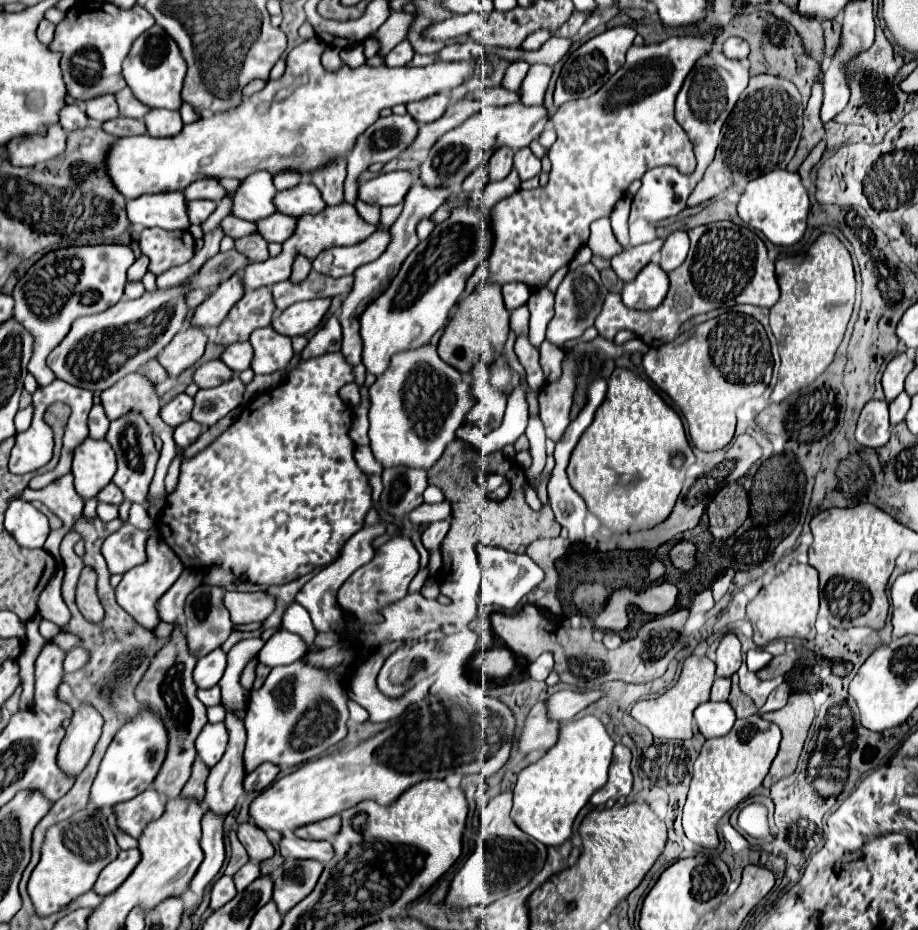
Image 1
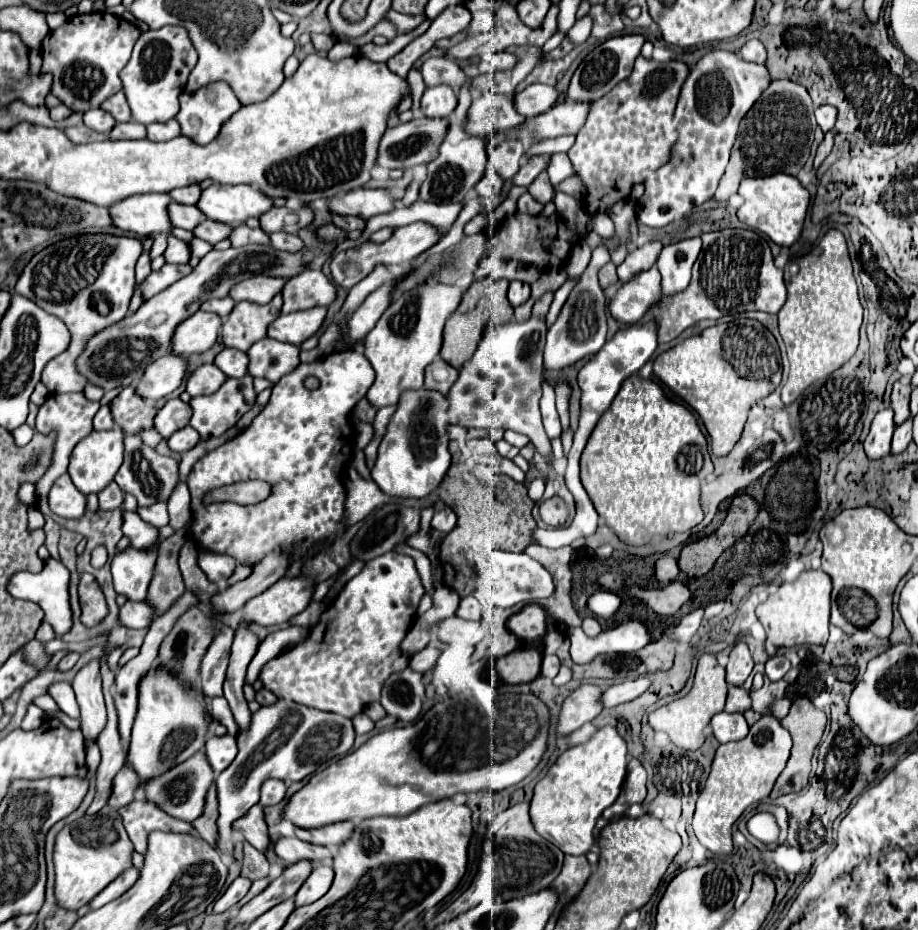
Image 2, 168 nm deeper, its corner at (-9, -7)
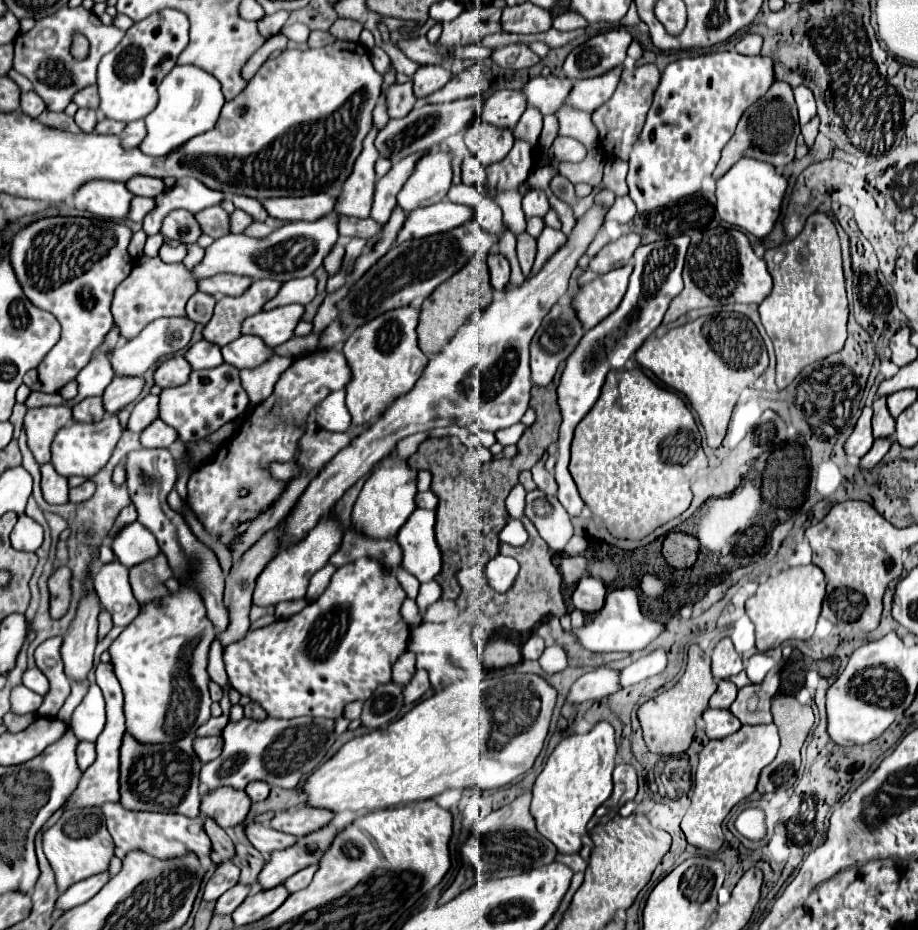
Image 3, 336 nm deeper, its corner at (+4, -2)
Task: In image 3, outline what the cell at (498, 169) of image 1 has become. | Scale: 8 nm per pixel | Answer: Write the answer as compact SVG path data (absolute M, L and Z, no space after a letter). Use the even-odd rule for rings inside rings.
M476 120L474 126L466 132L464 142L468 150L480 160L480 164L488 166L490 162L500 162L512 150L514 136L510 128L500 128Z

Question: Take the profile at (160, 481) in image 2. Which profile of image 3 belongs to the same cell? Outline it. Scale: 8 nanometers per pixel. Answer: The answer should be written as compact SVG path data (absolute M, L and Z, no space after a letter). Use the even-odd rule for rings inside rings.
M140 448L126 456L126 470L128 470L126 486L130 490L132 504L138 510L138 522L142 526L146 526L156 536L158 546L164 552L164 556L168 558L168 564L174 572L174 576L190 582L192 586L198 586L198 590L202 592L202 598L206 602L208 618L216 626L218 634L226 632L226 628L230 624L230 614L224 606L224 574L220 570L218 558L212 554L210 548L206 548L190 532L184 518L178 512L174 512L166 502L166 496L174 488L176 478L178 478L178 468L176 468L174 456L166 448L158 448L158 450Z

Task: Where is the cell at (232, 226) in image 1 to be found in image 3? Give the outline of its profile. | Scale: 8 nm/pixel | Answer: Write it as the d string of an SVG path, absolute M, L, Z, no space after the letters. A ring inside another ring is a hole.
M174 210L162 220L160 234L164 238L170 238L170 240L176 240L182 244L194 244L200 236L200 230L198 230L198 224L194 222L190 212Z

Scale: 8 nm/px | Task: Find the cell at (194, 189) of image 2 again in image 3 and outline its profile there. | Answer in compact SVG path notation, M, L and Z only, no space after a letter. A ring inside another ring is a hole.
M132 176L130 182L126 182L128 192L132 192L134 196L148 196L148 198L156 198L158 194L162 194L164 190L164 182L160 178L152 178L152 176Z

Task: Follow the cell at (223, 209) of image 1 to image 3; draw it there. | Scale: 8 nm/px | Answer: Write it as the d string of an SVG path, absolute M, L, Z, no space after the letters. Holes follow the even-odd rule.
M326 214L314 222L288 222L276 228L266 238L250 238L244 234L226 234L218 238L208 250L204 260L194 268L194 278L208 278L220 272L230 272L248 278L274 278L288 282L314 274L338 240L338 216Z

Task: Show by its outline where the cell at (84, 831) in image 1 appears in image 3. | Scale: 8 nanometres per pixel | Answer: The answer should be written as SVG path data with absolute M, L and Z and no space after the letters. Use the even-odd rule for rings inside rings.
M72 808L66 810L60 820L42 836L44 854L56 874L58 892L66 890L74 882L98 872L106 872L110 858L114 856L114 842L106 830L102 808Z

